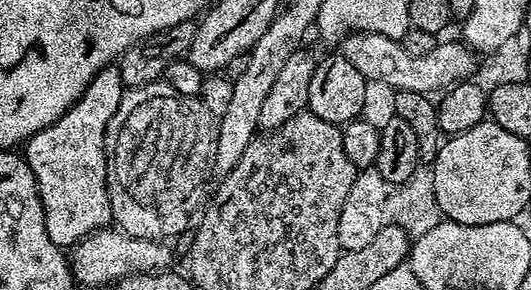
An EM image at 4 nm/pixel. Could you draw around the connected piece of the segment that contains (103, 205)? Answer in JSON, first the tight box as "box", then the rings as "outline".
{"box":[22,67,125,250],"outline":[[[119,67],[103,68],[58,122],[46,126],[46,130],[38,130],[38,134],[23,145],[22,155],[30,170],[34,170],[38,194],[42,198],[46,234],[50,234],[54,246],[71,250],[81,240],[113,223],[106,182],[104,135],[125,91]]]}

